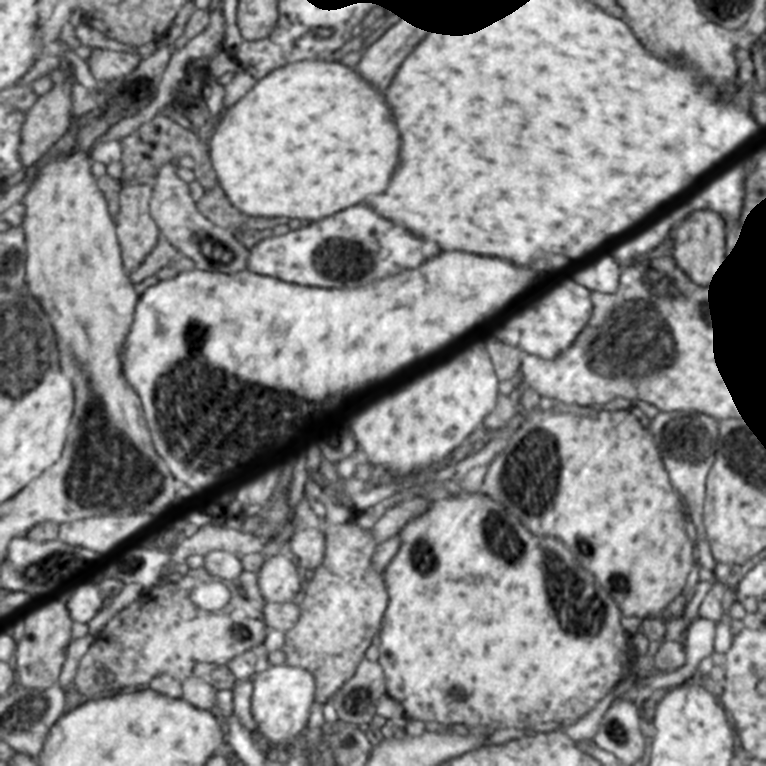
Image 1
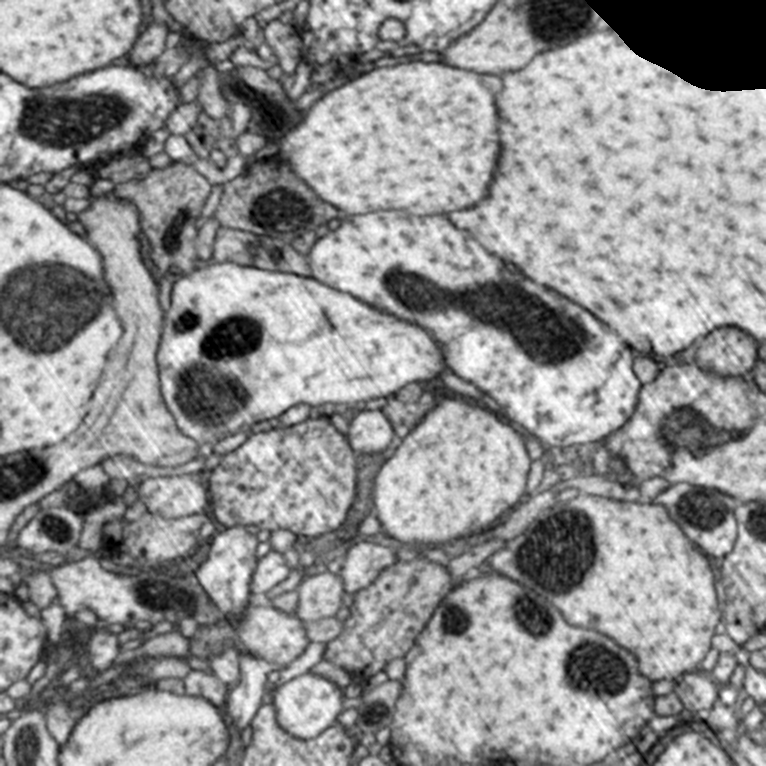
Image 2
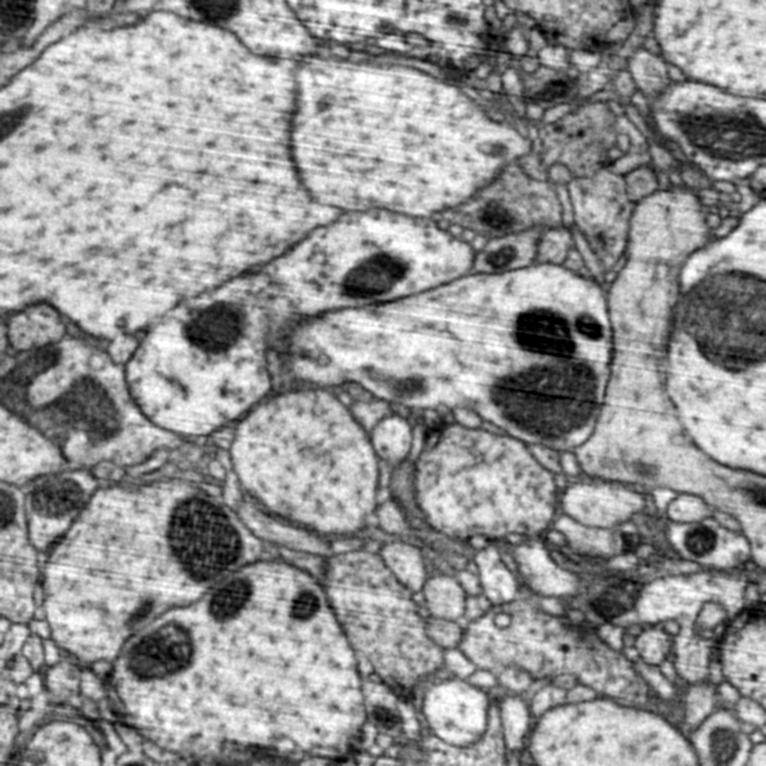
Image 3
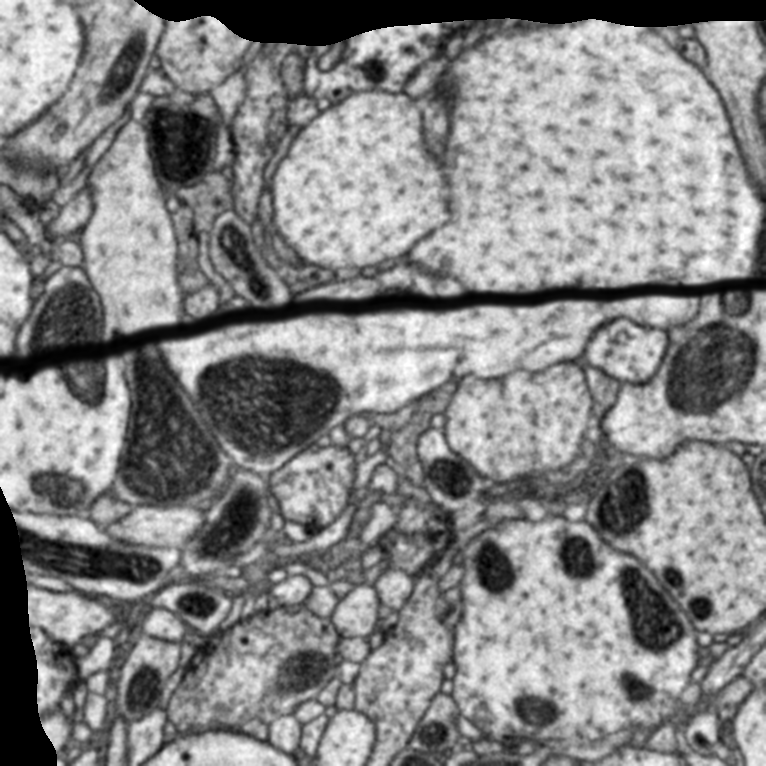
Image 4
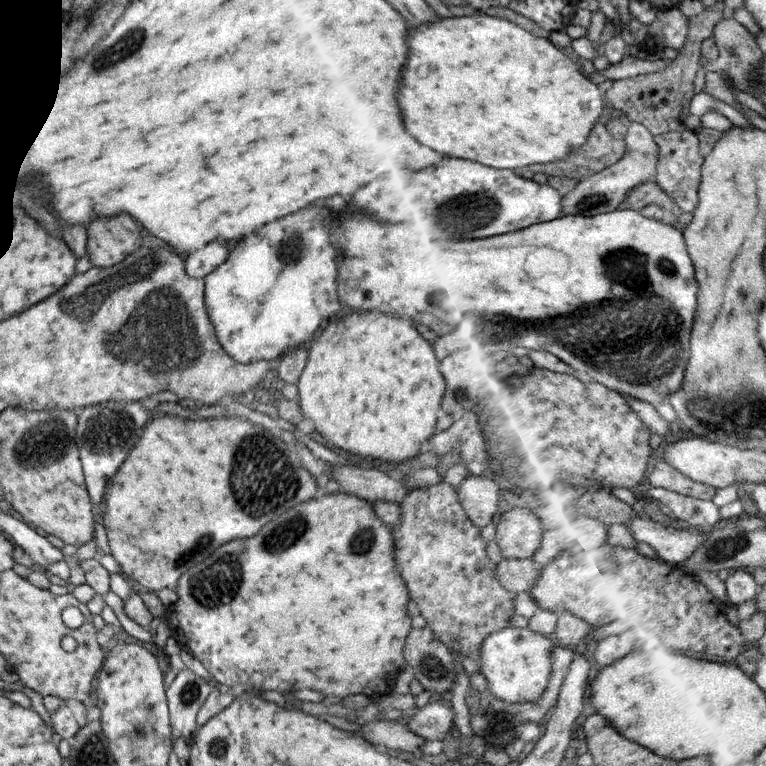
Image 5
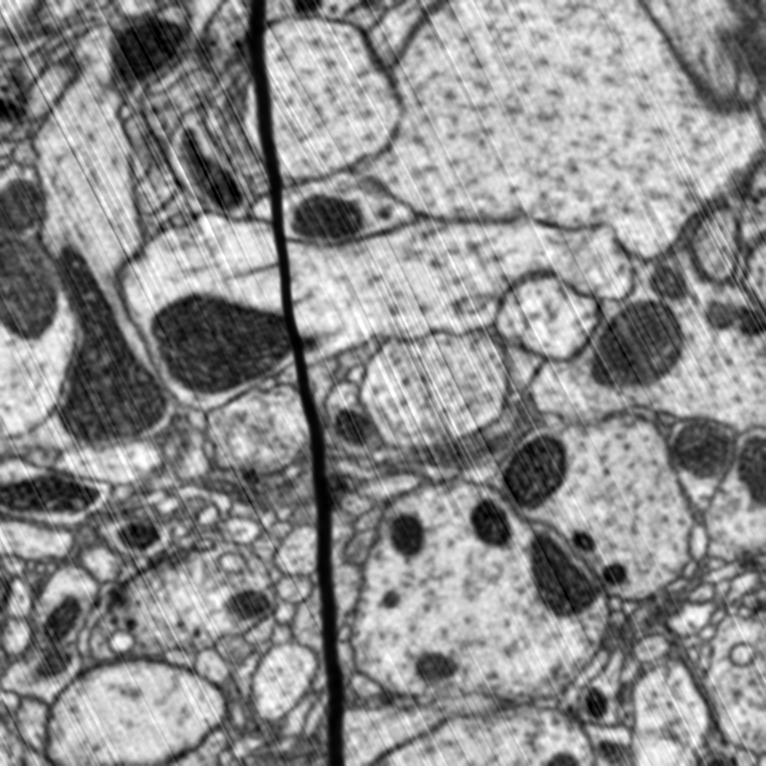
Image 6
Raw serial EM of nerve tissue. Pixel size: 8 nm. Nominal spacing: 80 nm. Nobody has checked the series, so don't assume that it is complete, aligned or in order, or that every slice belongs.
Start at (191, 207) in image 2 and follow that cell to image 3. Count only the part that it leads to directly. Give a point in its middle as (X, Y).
(602, 209)

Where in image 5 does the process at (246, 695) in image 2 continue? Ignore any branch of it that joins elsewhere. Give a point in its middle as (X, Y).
(541, 765)

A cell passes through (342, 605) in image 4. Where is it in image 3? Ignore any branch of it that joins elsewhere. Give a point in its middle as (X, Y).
(445, 595)

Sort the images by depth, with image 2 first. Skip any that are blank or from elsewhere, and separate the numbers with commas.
2, 3, 5, 1, 6, 4

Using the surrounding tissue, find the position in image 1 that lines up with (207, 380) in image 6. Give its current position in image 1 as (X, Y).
(200, 460)

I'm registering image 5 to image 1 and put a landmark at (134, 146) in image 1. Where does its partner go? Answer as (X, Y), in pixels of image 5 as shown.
(672, 100)

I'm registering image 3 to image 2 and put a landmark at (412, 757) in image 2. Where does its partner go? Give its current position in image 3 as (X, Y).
(339, 752)

